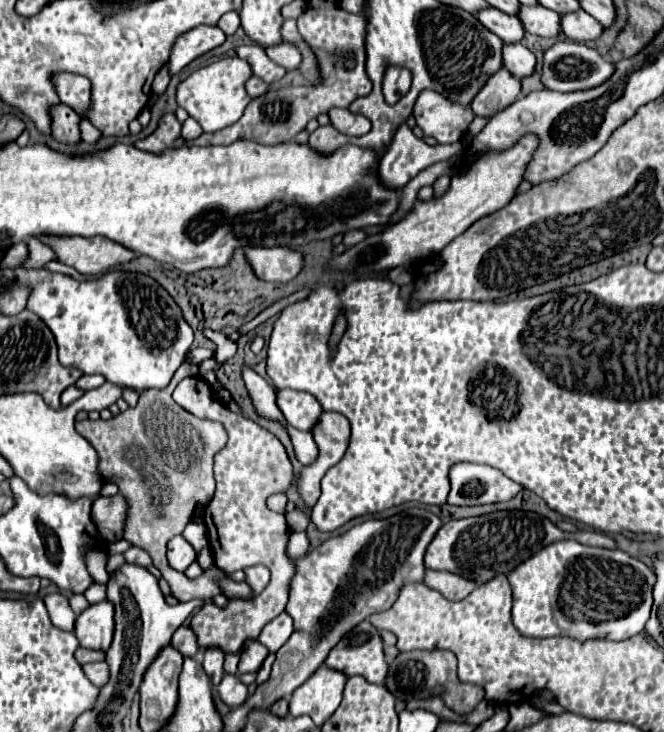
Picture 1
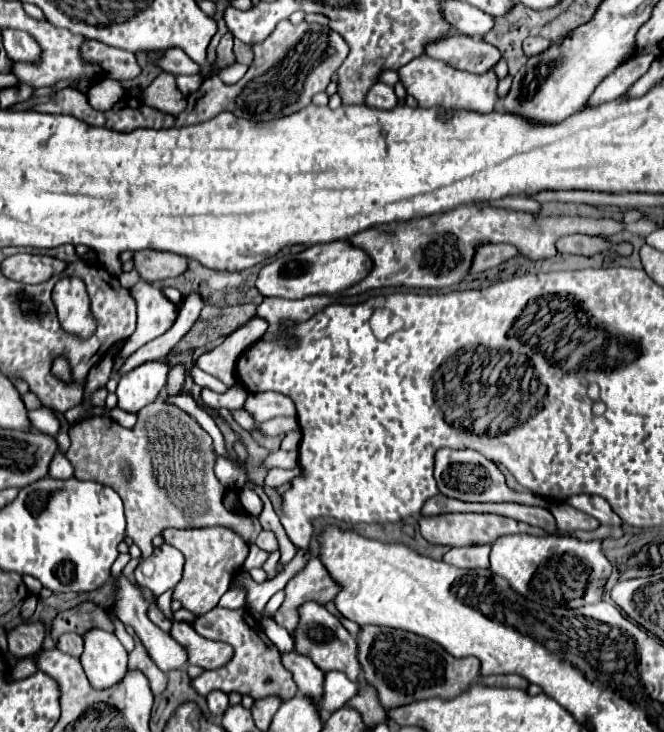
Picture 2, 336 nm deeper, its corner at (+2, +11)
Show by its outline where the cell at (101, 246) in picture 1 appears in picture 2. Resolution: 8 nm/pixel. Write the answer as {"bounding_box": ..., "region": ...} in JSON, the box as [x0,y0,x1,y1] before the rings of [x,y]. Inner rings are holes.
{"bounding_box":[132,249,188,283],"region":[[[152,249],[136,251],[132,261],[134,261],[134,269],[148,283],[176,277],[186,271],[186,263],[188,263],[188,259],[184,257],[176,257],[172,253],[156,253]]]}

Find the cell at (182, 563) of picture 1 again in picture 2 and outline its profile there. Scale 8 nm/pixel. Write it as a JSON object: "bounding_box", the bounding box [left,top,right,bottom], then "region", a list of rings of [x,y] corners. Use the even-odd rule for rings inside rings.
{"bounding_box":[134,543,184,597],"region":[[[164,543],[154,549],[152,557],[140,561],[134,577],[138,585],[148,587],[154,597],[158,597],[160,593],[176,587],[176,583],[182,579],[182,567],[184,555],[176,547]]]}

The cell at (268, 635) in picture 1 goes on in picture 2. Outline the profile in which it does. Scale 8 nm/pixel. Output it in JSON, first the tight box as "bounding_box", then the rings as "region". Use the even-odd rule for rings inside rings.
{"bounding_box":[282,651,324,701],"region":[[[298,651],[282,653],[282,665],[292,673],[300,693],[306,693],[316,701],[320,701],[324,673],[320,673],[320,669],[310,661],[310,657],[300,655]]]}

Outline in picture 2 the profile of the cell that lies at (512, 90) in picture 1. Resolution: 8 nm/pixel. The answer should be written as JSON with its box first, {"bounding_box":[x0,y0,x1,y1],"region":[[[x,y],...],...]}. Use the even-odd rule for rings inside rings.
{"bounding_box":[428,33,500,75],"region":[[[456,33],[444,41],[436,41],[436,45],[428,45],[428,57],[440,59],[460,71],[484,75],[500,61],[500,51],[486,41]]]}

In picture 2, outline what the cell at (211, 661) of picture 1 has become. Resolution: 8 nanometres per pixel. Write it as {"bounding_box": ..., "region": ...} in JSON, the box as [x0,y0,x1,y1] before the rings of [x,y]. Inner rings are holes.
{"bounding_box":[206,689,228,715],"region":[[[214,689],[214,691],[210,691],[210,693],[206,695],[206,699],[208,699],[208,707],[210,707],[210,711],[212,711],[214,715],[224,713],[224,709],[228,707],[228,695],[226,695],[224,691]]]}

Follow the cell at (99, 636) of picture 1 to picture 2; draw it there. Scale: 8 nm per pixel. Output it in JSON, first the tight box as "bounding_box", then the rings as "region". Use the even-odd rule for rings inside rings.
{"bounding_box":[80,629,128,689],"region":[[[88,629],[84,635],[84,653],[80,657],[88,681],[96,689],[106,689],[118,683],[128,667],[128,651],[114,633],[102,629]]]}

